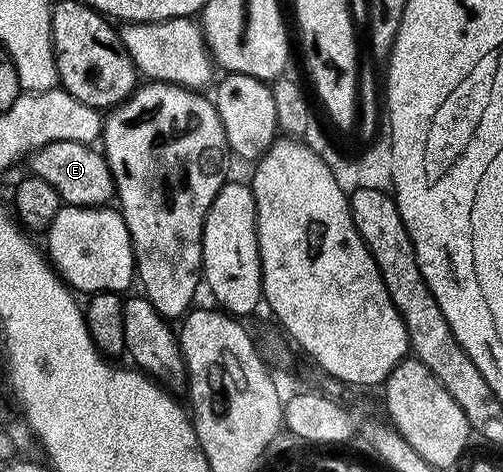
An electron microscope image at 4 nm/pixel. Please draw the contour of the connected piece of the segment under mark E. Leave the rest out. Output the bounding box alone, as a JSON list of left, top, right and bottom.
[33,142,116,206]

